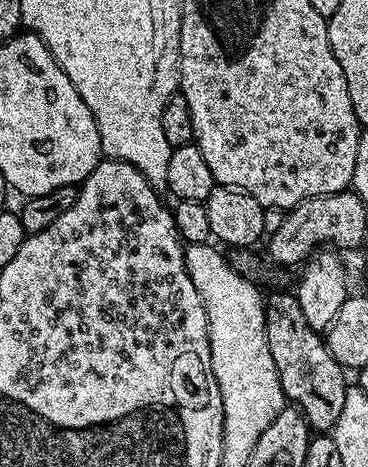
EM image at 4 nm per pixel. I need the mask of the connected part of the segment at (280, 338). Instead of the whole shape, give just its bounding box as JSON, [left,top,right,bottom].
[264,292,347,430]

